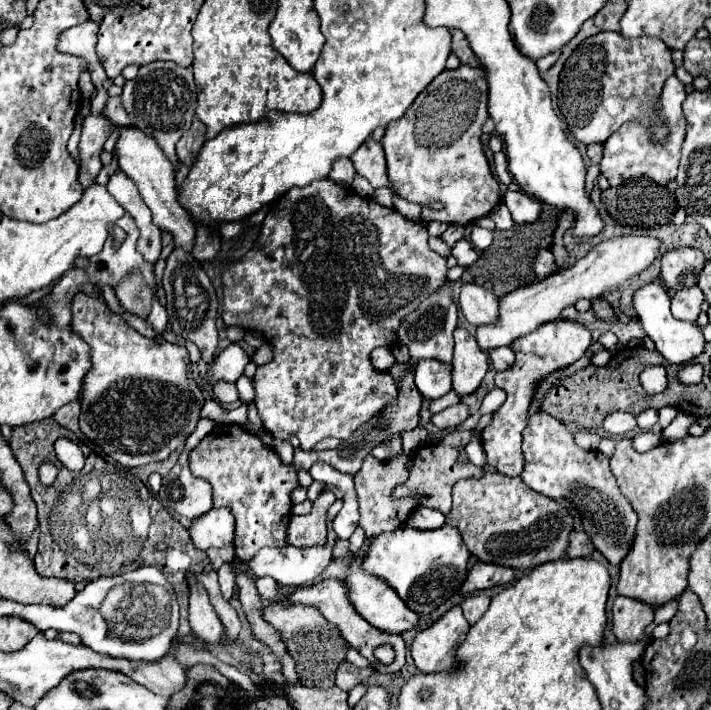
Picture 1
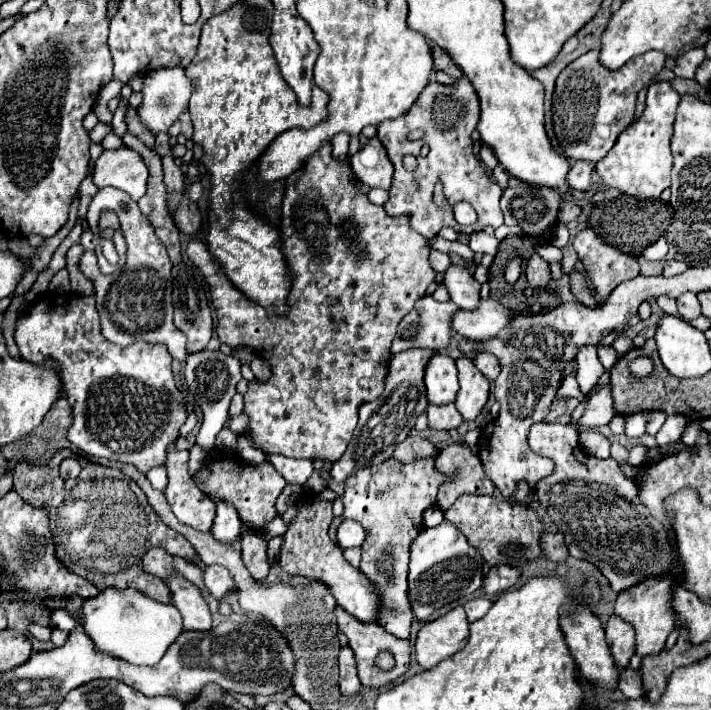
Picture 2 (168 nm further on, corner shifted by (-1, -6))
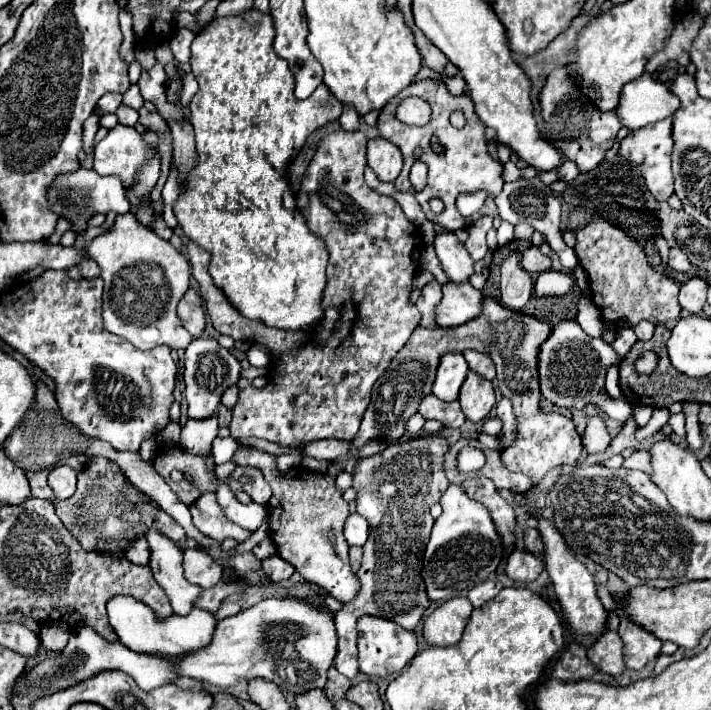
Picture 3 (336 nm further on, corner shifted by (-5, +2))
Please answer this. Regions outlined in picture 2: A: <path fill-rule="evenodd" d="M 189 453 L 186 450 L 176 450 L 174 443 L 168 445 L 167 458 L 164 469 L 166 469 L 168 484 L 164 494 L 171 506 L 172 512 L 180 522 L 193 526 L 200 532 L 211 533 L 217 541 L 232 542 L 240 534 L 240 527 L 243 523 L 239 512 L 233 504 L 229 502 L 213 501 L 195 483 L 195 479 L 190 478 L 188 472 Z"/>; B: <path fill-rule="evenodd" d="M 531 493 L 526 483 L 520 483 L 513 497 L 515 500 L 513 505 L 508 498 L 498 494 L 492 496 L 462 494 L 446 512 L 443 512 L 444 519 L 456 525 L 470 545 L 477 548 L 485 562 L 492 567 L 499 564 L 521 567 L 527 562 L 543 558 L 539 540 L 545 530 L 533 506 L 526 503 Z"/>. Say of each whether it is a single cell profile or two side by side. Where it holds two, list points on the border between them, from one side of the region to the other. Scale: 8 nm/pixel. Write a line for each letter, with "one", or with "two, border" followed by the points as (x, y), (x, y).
A: two, border (215, 501), (215, 517), (211, 532)
B: one

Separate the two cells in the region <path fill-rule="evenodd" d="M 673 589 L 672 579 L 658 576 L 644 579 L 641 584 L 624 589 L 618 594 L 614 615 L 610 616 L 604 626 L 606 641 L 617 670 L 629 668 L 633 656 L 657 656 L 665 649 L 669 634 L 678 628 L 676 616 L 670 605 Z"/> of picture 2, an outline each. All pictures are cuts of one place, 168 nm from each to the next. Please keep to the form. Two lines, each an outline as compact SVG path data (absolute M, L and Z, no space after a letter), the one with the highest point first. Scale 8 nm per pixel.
M658 576L644 579L641 584L624 589L618 594L614 615L632 625L636 636L635 656L640 658L657 656L665 649L665 642L669 634L678 628L676 616L670 605L673 589L672 579Z
M612 615L604 627L606 641L617 670L629 668L629 662L635 656L636 643L632 625Z

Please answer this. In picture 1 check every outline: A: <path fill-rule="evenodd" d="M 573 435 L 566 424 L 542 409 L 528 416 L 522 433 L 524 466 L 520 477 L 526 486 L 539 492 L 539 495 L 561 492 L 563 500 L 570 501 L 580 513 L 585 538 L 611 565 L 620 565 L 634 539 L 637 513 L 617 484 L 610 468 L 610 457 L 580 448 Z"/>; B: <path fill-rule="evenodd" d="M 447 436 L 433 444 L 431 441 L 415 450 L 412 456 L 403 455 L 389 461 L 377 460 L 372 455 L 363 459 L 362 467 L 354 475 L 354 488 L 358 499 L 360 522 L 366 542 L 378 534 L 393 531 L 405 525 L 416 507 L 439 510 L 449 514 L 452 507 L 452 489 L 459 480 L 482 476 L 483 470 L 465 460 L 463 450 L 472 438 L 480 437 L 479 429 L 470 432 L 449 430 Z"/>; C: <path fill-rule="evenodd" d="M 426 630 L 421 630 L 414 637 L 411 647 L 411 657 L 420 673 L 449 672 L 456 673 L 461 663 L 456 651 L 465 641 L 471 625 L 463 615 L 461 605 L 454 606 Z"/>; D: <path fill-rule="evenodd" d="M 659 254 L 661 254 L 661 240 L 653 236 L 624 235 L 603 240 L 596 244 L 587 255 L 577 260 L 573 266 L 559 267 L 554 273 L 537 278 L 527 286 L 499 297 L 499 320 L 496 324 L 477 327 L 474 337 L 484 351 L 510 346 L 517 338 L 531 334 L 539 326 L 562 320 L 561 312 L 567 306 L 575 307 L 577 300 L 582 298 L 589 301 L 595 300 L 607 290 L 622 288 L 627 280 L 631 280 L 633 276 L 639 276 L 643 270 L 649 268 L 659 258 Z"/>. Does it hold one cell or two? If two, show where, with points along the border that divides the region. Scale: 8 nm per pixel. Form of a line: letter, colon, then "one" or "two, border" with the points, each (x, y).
A: one
B: two, border (411, 456), (406, 479), (391, 495), (394, 498), (408, 497), (416, 506)
C: one
D: one

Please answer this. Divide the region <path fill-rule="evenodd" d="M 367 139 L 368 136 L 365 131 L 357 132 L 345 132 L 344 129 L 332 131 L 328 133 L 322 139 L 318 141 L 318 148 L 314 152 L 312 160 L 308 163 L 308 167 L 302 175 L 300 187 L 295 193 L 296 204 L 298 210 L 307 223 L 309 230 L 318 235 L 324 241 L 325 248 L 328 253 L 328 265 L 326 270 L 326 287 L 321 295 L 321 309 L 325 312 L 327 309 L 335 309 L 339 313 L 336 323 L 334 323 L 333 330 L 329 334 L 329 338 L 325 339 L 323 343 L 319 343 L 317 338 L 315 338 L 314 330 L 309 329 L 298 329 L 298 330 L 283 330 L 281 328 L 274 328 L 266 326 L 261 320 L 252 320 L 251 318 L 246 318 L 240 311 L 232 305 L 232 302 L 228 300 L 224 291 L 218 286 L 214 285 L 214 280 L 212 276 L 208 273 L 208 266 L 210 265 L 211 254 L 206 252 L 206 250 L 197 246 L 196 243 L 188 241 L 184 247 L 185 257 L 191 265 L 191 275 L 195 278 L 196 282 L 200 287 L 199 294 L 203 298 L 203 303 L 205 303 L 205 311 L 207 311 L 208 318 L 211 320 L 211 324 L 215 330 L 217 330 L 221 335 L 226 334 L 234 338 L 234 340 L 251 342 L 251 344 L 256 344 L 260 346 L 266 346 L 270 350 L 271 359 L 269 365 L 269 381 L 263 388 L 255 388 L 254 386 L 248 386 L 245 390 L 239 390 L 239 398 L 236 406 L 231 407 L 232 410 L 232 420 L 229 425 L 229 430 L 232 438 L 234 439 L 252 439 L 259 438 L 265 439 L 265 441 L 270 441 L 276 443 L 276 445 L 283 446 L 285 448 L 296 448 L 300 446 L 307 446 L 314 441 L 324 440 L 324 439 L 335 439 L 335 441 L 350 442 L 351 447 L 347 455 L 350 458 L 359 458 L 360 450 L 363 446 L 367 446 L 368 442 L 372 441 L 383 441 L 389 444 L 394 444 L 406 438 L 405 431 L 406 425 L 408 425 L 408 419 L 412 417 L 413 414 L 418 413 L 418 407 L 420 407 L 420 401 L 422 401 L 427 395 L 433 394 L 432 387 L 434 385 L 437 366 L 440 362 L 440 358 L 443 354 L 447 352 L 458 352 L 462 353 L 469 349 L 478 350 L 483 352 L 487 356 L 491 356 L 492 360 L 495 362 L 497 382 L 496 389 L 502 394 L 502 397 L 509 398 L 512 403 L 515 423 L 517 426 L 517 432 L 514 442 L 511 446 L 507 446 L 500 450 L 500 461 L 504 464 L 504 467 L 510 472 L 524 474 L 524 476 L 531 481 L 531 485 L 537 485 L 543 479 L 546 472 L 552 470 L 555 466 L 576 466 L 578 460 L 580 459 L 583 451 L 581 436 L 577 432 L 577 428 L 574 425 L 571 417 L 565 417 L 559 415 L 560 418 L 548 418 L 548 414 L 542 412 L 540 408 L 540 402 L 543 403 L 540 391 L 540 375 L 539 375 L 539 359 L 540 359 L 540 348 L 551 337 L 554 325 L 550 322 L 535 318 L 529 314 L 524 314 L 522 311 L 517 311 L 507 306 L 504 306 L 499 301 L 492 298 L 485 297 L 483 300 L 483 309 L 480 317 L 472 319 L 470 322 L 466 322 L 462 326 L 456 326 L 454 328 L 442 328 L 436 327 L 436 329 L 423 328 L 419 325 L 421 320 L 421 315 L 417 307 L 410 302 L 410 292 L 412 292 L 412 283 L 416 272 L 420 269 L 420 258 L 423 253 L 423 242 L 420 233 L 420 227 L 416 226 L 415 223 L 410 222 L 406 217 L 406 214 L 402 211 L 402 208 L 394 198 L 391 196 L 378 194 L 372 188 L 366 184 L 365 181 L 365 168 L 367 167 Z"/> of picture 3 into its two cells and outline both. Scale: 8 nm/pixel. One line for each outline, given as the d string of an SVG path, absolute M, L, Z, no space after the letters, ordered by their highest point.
M332 131L318 141L318 148L302 175L300 187L295 193L298 210L309 230L324 241L328 253L326 287L321 295L321 309L335 309L339 313L329 338L319 343L314 330L283 330L266 326L261 320L246 318L228 300L224 291L214 285L208 273L211 254L188 241L185 257L191 265L191 275L200 287L199 294L205 303L205 311L215 330L234 340L266 346L270 350L269 381L263 388L248 386L239 390L236 406L231 407L232 420L229 430L234 439L265 439L285 448L307 446L314 441L335 439L352 442L362 423L371 399L371 390L378 378L391 365L396 354L408 342L417 328L421 315L410 302L410 292L416 272L420 269L423 242L420 227L410 222L402 208L391 196L378 194L366 184L367 139L365 131Z
M488 297L483 300L480 317L462 326L428 329L418 325L373 386L370 403L347 455L359 458L361 448L368 442L394 444L404 440L408 419L418 413L420 401L433 394L432 387L442 355L474 349L492 357L499 383L496 389L512 403L517 432L511 446L500 450L500 461L504 467L510 472L524 474L534 486L555 466L576 466L583 447L573 419L562 415L559 415L560 418L548 418L548 414L540 408L540 402L543 403L539 375L540 348L551 337L553 329L554 325L544 319L508 308Z

